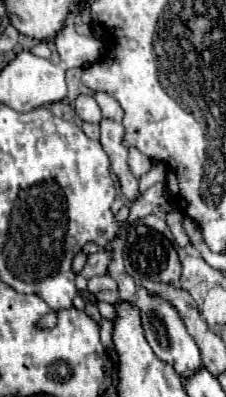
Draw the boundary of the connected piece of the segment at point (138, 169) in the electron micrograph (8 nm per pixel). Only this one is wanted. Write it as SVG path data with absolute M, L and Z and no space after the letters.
M130 148L130 156L128 156L128 166L130 166L130 170L132 170L132 174L134 176L144 176L146 172L150 172L150 168L152 168L152 160L148 158L148 156L144 156L138 148Z

